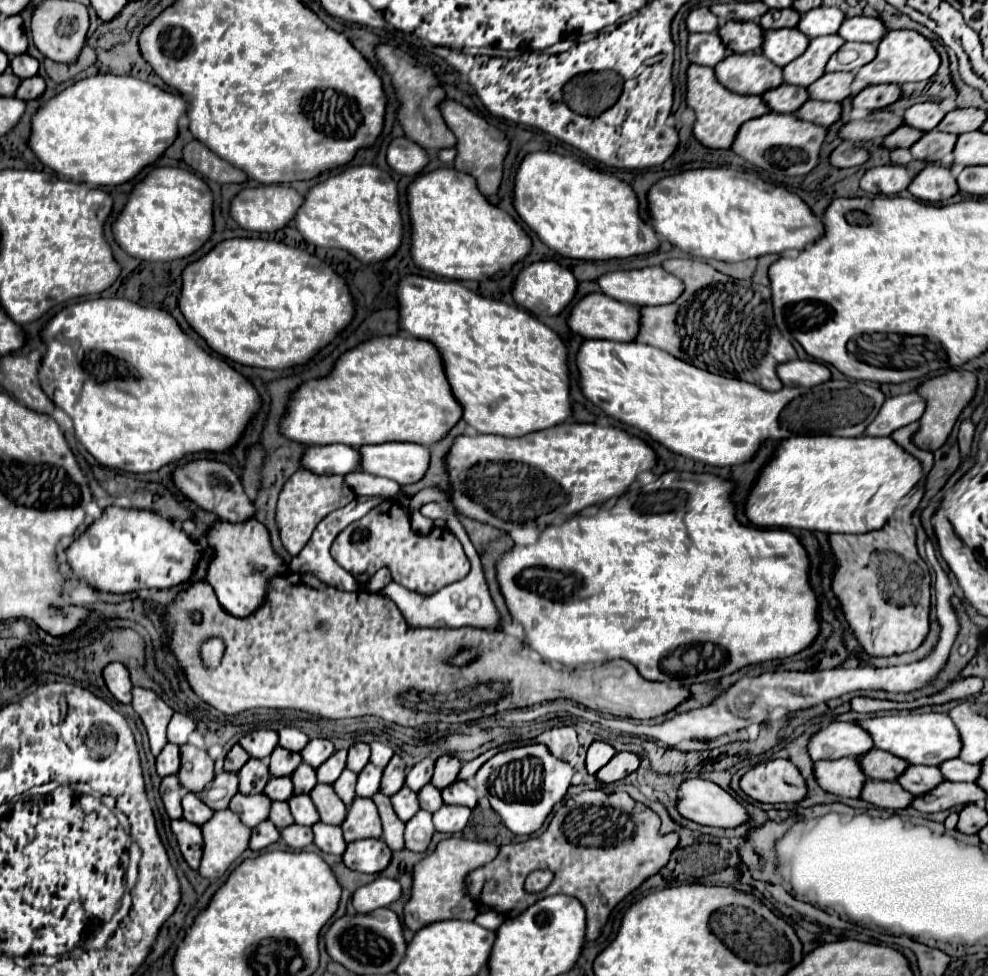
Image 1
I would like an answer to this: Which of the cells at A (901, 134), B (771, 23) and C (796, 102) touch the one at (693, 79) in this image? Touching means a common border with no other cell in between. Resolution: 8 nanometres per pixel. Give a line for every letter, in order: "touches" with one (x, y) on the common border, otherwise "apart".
A: apart
B: apart
C: touches (766, 103)

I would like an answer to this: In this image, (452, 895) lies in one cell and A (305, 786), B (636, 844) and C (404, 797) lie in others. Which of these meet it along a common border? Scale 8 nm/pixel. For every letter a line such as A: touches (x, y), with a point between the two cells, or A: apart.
A: apart
B: touches (477, 869)
C: apart

